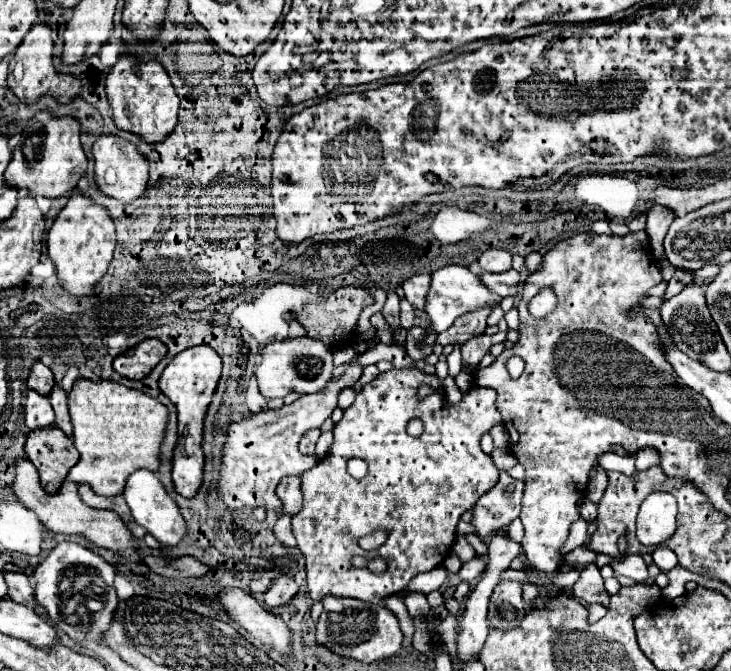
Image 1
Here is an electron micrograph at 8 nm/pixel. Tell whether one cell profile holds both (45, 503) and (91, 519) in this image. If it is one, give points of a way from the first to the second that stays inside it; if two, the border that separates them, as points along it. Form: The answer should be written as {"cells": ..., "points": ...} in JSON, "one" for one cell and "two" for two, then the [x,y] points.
{"cells":"one","points":[[68,513]]}

